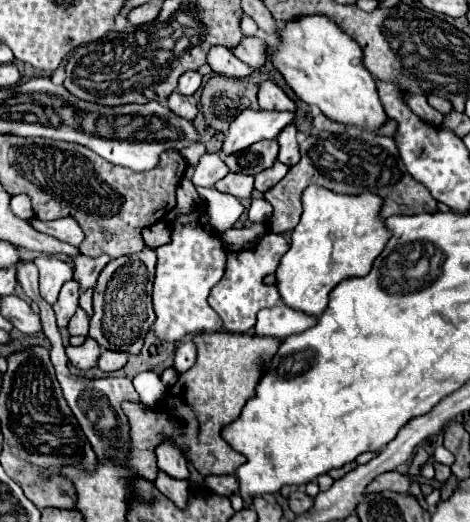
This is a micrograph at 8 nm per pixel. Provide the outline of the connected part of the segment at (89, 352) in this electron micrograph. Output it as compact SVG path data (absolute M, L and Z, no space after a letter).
M86 338L86 342L78 348L74 346L68 346L66 348L66 354L68 354L68 360L80 368L80 370L88 370L88 368L94 368L98 364L98 356L100 356L100 348L96 346L96 342L92 342L92 338Z

